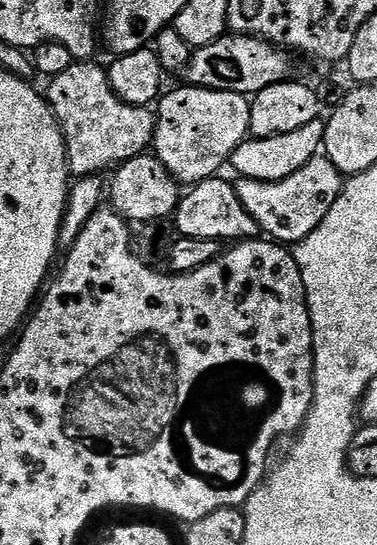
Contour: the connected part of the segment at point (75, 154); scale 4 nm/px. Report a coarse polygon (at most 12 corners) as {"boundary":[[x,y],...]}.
{"boundary":[[96,61],[47,86],[73,176],[143,155],[155,114]]}

